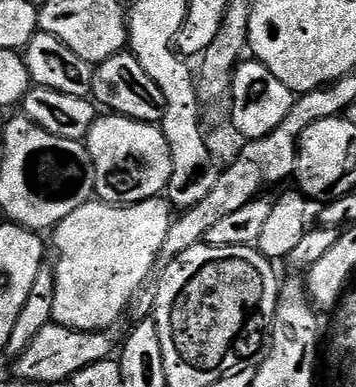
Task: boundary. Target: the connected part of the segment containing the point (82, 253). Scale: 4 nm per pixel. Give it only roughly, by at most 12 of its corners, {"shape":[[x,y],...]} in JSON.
{"shape":[[167,200],[87,201],[56,236],[52,320],[111,330],[156,269]]}

